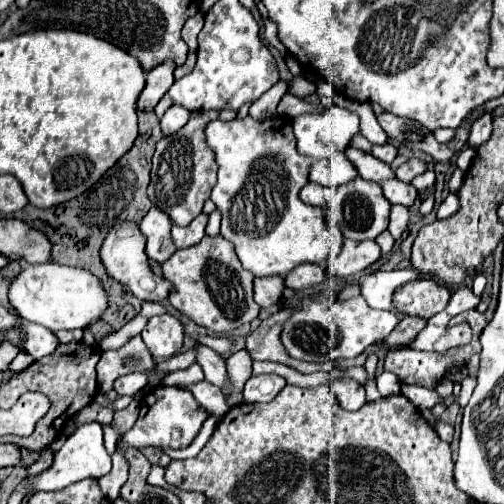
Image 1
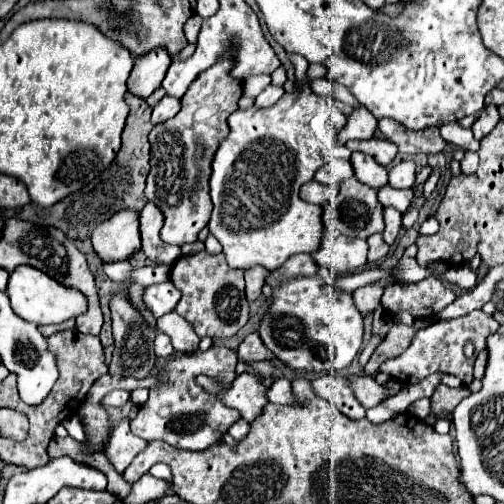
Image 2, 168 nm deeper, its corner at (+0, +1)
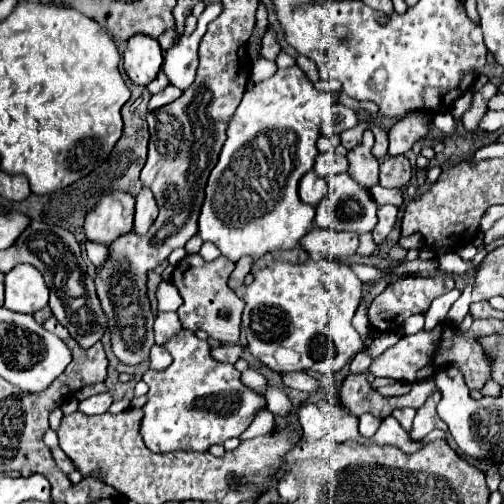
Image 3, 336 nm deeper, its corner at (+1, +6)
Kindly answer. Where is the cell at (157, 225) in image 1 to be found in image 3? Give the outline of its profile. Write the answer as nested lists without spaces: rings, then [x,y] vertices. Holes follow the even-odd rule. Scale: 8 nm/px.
[[[143,188],[137,196],[137,206],[135,206],[135,232],[139,236],[145,236],[149,228],[153,226],[153,220],[157,218],[157,204],[149,188]]]

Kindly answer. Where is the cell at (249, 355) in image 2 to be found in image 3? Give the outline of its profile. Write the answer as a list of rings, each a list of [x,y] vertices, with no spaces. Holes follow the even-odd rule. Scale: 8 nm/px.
[[[223,344],[219,348],[213,348],[213,358],[235,364],[239,360],[239,356],[243,354],[243,350],[245,350],[245,346],[241,346],[241,344]]]

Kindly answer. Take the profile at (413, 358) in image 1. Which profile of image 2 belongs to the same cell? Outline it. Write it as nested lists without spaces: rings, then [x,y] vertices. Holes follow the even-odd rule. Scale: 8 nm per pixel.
[[[474,311],[474,313],[468,313],[464,317],[458,317],[458,319],[444,319],[444,321],[436,321],[432,325],[428,325],[426,329],[420,329],[410,347],[400,353],[398,357],[394,359],[388,359],[380,365],[380,371],[382,373],[388,373],[392,379],[400,381],[402,385],[412,385],[412,383],[418,383],[422,381],[424,377],[436,373],[436,371],[442,371],[442,373],[450,373],[450,375],[458,375],[462,379],[462,383],[472,383],[474,375],[472,375],[472,367],[474,367],[474,359],[476,355],[486,347],[486,339],[488,335],[496,333],[498,331],[498,323],[494,321],[492,315],[486,315],[484,311]],[[466,341],[472,341],[476,345],[476,353],[472,357],[466,357],[462,347]]]

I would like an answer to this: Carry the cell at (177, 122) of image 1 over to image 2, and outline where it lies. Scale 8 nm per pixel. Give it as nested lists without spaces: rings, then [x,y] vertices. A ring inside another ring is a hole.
[[[166,95],[166,97],[152,109],[152,123],[158,125],[158,123],[174,117],[174,115],[178,113],[178,109],[180,109],[180,99]]]

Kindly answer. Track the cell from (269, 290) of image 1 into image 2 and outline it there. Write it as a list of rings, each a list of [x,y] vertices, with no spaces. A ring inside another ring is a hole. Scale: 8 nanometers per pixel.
[[[260,265],[256,267],[250,267],[244,271],[244,281],[246,281],[246,299],[248,301],[256,301],[262,293],[262,285],[264,285],[264,279],[266,279],[268,271]]]

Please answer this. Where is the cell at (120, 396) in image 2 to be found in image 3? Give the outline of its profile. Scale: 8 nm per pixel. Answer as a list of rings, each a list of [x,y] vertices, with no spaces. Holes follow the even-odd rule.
[[[101,392],[101,394],[95,394],[95,396],[79,402],[79,410],[85,412],[85,414],[91,414],[91,416],[93,414],[103,414],[103,412],[109,410],[111,402],[113,402],[111,392]]]

